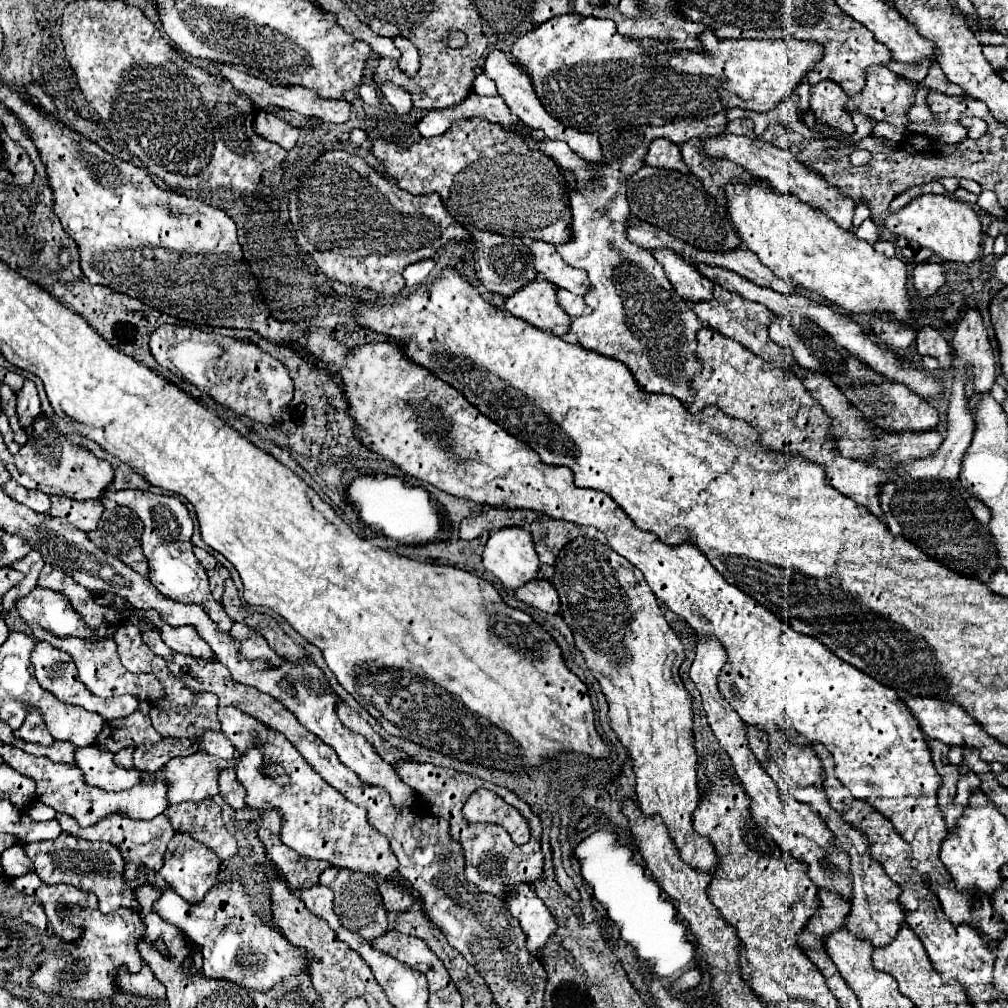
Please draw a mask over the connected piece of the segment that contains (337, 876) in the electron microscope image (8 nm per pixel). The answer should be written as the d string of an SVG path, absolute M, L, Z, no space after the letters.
M328 867L320 873L320 883L334 891L334 911L346 929L360 933L368 941L388 931L388 913L384 909L378 885L376 881L372 881L370 875L360 871L350 871L350 869Z

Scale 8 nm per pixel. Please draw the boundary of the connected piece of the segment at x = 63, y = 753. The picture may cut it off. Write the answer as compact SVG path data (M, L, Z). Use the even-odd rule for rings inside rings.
M14 741L14 745L18 745L20 749L24 749L30 755L36 755L36 757L48 757L56 763L74 763L76 747L70 745L68 741L54 741L54 745L50 745L50 747L32 745L32 743L26 743L26 741Z

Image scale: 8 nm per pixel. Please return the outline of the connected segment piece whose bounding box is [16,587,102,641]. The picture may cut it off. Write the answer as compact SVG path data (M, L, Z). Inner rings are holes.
M34 587L28 595L16 601L16 609L26 623L36 623L56 637L80 637L88 641L102 639L84 625L82 617L58 591Z

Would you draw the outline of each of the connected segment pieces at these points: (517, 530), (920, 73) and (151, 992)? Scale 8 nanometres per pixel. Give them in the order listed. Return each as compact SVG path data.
M506 527L490 535L484 555L486 571L494 573L506 589L518 589L536 579L540 561L532 549L532 537L522 527Z
M890 61L886 67L892 69L898 77L904 77L904 79L910 79L910 81L924 81L924 63L920 63L920 65L900 65L898 61Z
M142 963L142 969L138 973L128 973L128 969L120 969L120 977L116 977L116 981L120 981L120 989L126 993L138 993L152 999L166 997L164 985L154 977L146 963Z

